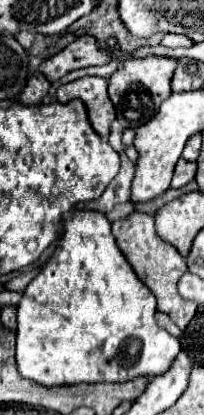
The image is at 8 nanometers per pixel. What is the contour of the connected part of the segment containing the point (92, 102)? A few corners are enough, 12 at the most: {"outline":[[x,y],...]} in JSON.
{"outline":[[83,77],[57,91],[67,103],[81,99],[99,137],[109,137],[115,107],[107,81]]}

